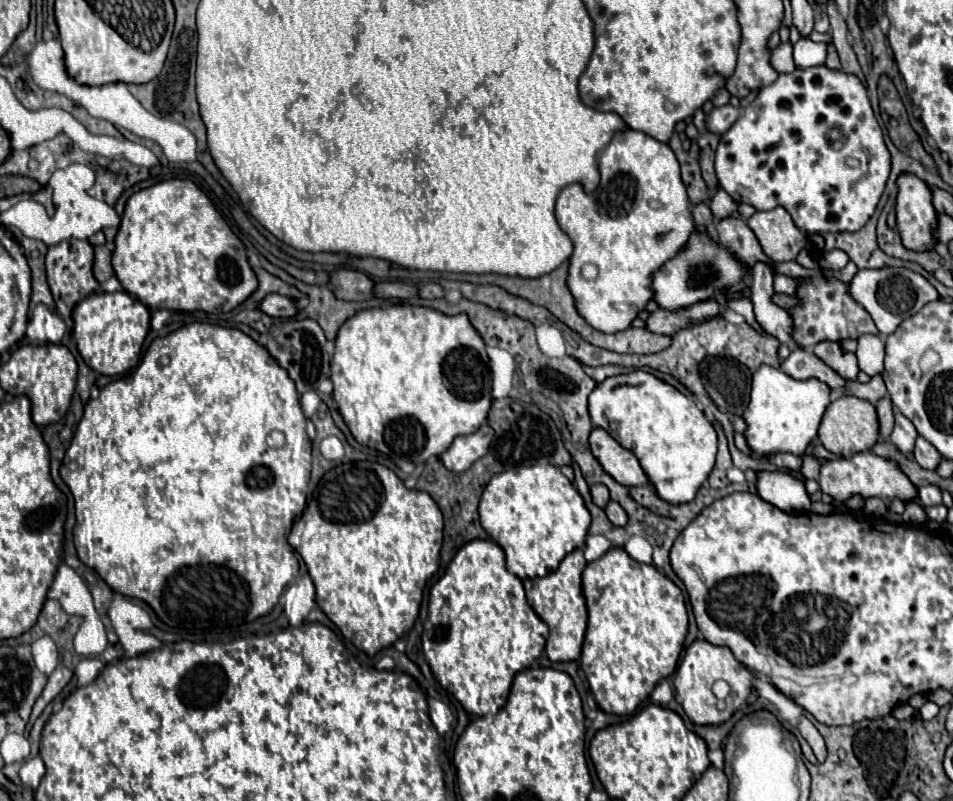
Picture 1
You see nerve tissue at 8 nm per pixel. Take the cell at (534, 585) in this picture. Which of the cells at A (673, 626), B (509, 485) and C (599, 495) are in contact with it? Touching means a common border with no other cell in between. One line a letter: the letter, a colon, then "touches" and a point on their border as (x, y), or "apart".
A: touches (586, 610)
B: touches (553, 570)
C: apart

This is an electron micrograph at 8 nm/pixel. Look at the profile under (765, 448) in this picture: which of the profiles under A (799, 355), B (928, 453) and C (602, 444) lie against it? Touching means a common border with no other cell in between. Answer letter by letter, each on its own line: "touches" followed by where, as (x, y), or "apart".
A: touches (807, 378)
B: apart
C: apart

